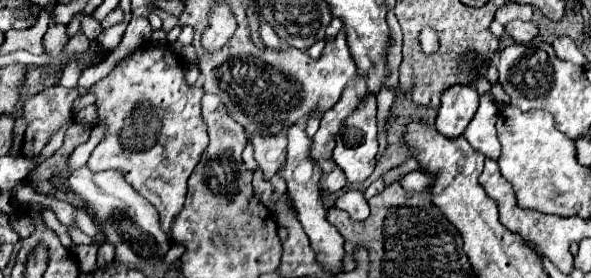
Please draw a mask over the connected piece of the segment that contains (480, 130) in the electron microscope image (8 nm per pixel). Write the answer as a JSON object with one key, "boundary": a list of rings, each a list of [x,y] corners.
{"boundary":[[[486,93],[480,97],[480,107],[474,119],[470,121],[468,129],[464,131],[466,141],[492,161],[498,161],[500,157],[500,141],[496,137],[496,127],[494,127],[496,115],[498,115],[498,109],[494,105],[494,97]]]}

